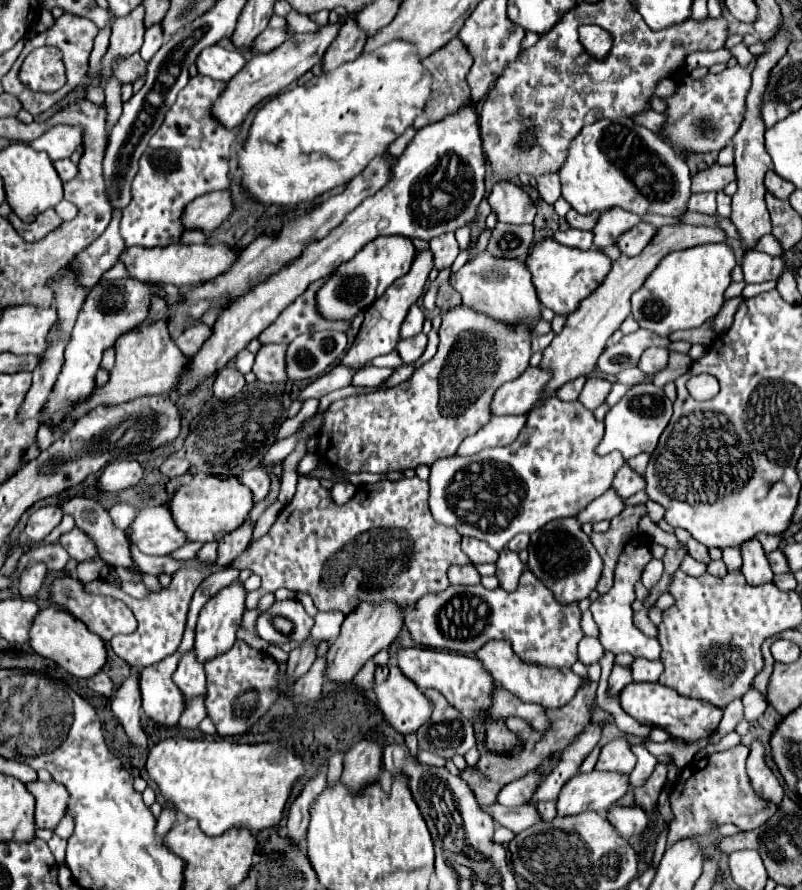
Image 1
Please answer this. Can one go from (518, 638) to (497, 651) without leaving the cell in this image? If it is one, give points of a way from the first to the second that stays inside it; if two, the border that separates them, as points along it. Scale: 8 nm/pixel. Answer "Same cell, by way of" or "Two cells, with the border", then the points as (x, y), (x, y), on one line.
Two cells, with the border (475, 656), (477, 650), (484, 648), (487, 642), (505, 641), (510, 644), (513, 652), (516, 652), (516, 655), (527, 664), (555, 668), (572, 667)

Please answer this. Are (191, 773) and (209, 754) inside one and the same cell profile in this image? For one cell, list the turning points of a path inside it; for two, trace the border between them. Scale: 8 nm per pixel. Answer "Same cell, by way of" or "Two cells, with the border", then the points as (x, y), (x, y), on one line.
Same cell, by way of (197, 760)

